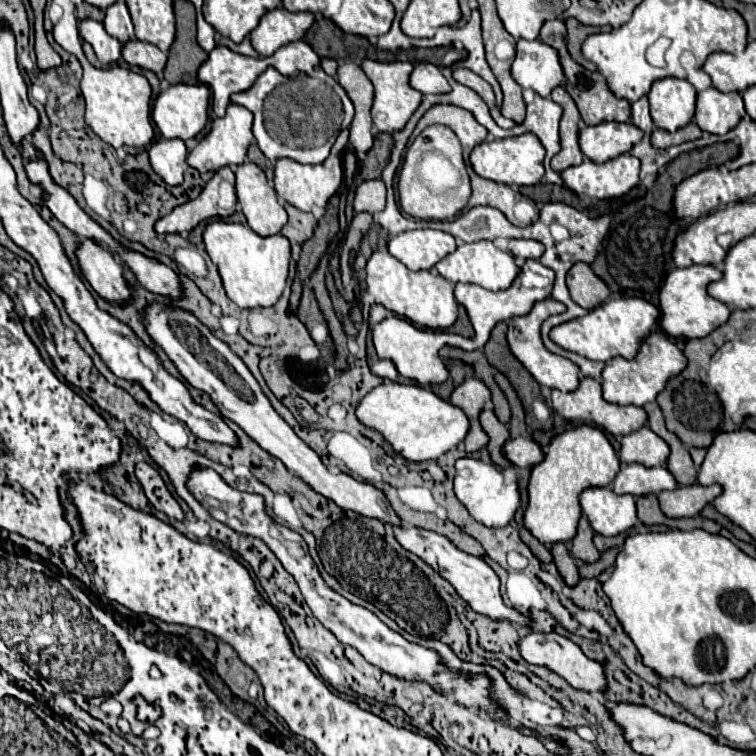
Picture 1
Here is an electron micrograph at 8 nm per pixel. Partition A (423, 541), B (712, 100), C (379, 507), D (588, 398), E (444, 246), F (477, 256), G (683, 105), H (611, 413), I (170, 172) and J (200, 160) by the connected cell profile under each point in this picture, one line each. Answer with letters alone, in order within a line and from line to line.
A
B
C
D H
E
F
G
I
J

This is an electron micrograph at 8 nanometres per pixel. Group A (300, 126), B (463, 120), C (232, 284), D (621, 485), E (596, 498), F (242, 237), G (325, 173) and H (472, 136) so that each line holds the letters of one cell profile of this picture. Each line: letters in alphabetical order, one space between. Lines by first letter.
A
B H
C F
D
E
G

